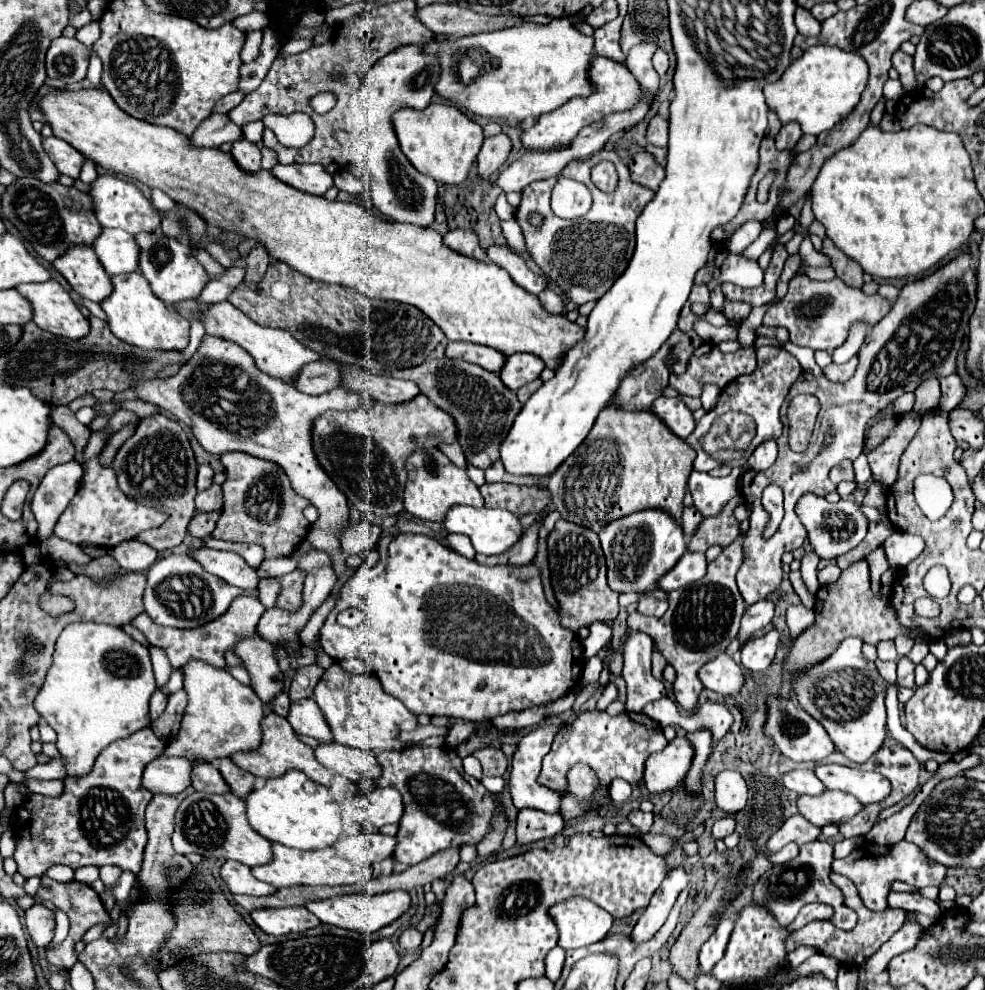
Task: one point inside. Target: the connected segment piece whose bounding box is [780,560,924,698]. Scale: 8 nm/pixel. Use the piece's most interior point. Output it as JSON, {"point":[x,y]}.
{"point":[846,608]}

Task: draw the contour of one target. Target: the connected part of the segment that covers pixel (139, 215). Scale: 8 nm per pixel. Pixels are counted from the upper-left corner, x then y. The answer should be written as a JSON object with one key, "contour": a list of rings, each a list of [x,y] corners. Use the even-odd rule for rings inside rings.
{"contour":[[[102,174],[90,184],[88,196],[92,198],[96,218],[104,228],[120,228],[128,234],[138,234],[144,230],[154,230],[160,224],[160,214],[156,214],[150,200],[144,198],[144,194],[130,182],[124,182],[122,178],[114,174]]]}

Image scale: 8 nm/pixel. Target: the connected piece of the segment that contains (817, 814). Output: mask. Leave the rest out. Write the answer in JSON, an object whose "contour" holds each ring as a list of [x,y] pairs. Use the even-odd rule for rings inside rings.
{"contour":[[[826,790],[818,796],[800,796],[798,812],[810,820],[814,826],[824,824],[840,824],[850,820],[854,814],[862,810],[862,804],[840,790]]]}

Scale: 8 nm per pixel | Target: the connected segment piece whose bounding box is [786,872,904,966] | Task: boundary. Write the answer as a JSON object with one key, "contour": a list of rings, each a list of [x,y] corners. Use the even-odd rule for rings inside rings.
{"contour":[[[834,872],[830,874],[830,878],[842,890],[846,906],[850,906],[858,914],[858,924],[854,926],[854,930],[840,930],[840,928],[836,928],[836,926],[832,926],[828,922],[808,924],[808,926],[804,926],[804,928],[800,928],[800,930],[796,930],[794,934],[788,936],[786,950],[794,950],[800,944],[810,944],[810,946],[816,946],[822,954],[836,958],[844,966],[856,966],[862,960],[870,958],[900,928],[900,924],[904,922],[904,910],[902,908],[884,908],[884,910],[876,910],[876,912],[874,910],[868,910],[860,902],[860,894],[858,894],[856,886],[848,878],[844,878],[840,874],[834,874]]]}

